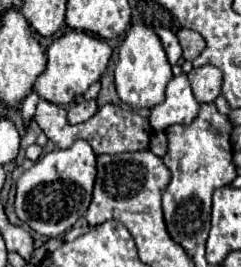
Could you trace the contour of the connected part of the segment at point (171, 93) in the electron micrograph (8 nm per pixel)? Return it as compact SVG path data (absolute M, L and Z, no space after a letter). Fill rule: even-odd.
M176 75L166 87L164 103L150 109L150 125L154 131L164 131L170 125L190 125L196 119L200 105L192 95L186 75Z

